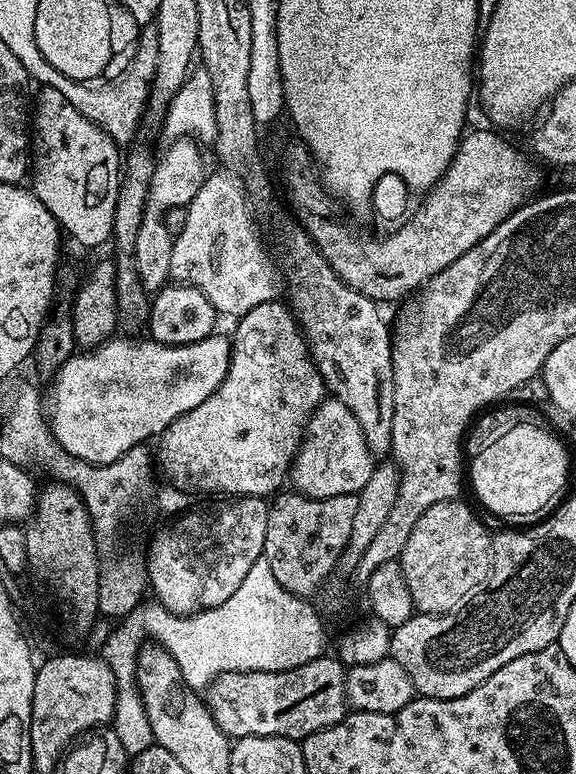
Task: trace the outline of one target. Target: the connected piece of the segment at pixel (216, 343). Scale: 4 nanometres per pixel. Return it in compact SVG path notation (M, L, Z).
M213 334L202 338L202 342L190 342L186 346L159 344L157 340L151 338L143 338L144 340L116 340L117 338L109 338L103 344L97 344L91 350L77 351L68 360L65 360L64 365L54 373L53 380L56 381L52 384L52 414L50 410L50 427L53 437L75 459L82 459L88 463L98 465L112 463L116 459L122 458L136 444L151 441L151 436L152 439L159 437L160 433L169 428L182 414L194 410L194 406L202 406L202 402L206 402L206 398L210 398L210 394L223 382L228 373L228 364L232 361L232 345L227 335L225 337L220 335Z

